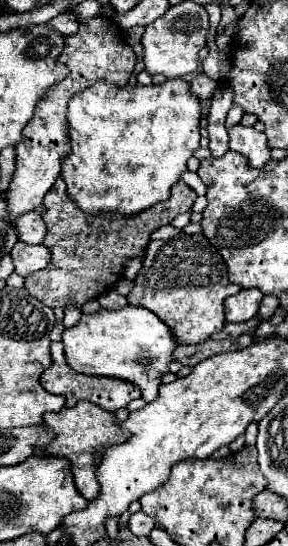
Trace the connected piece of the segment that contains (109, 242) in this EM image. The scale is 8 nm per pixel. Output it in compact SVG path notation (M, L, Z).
M59 179L41 203L45 209L41 217L47 225L43 245L49 247L51 261L43 271L37 271L25 279L25 289L51 309L65 309L67 305L81 309L87 301L95 301L107 289L113 289L123 275L123 263L137 257L143 259L151 233L171 223L179 213L191 211L195 197L195 191L179 181L173 185L169 201L157 203L157 207L151 207L145 215L135 215L133 219L121 219L121 215L85 215L69 203L65 183Z

